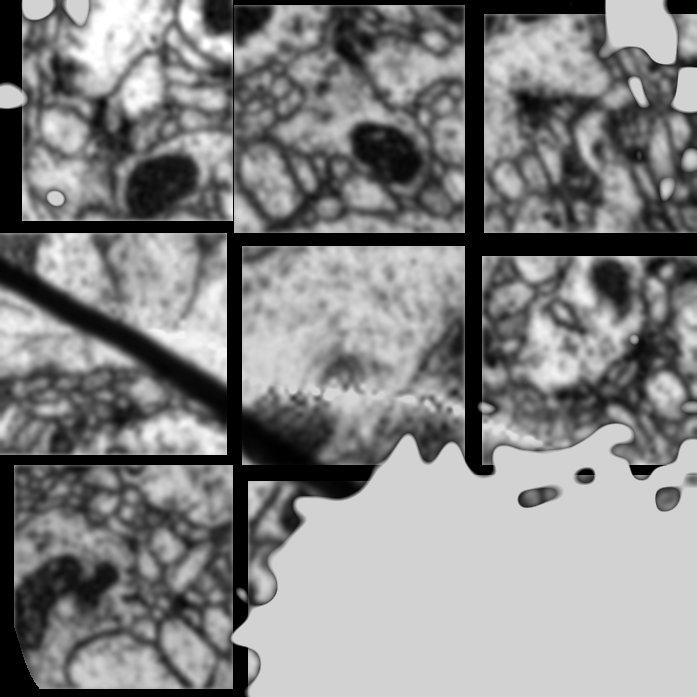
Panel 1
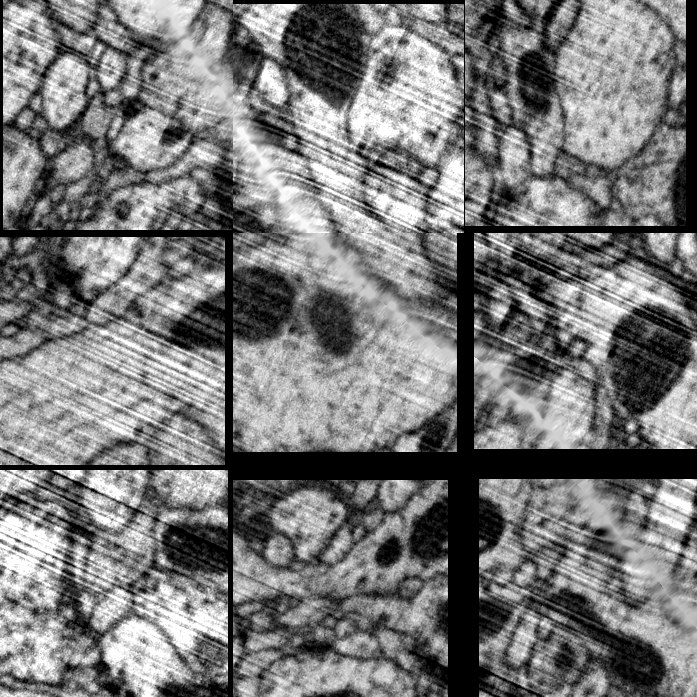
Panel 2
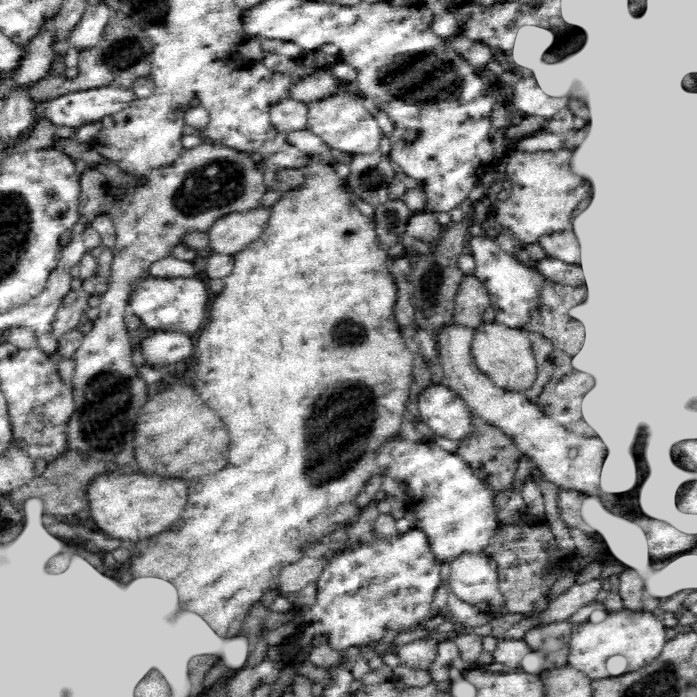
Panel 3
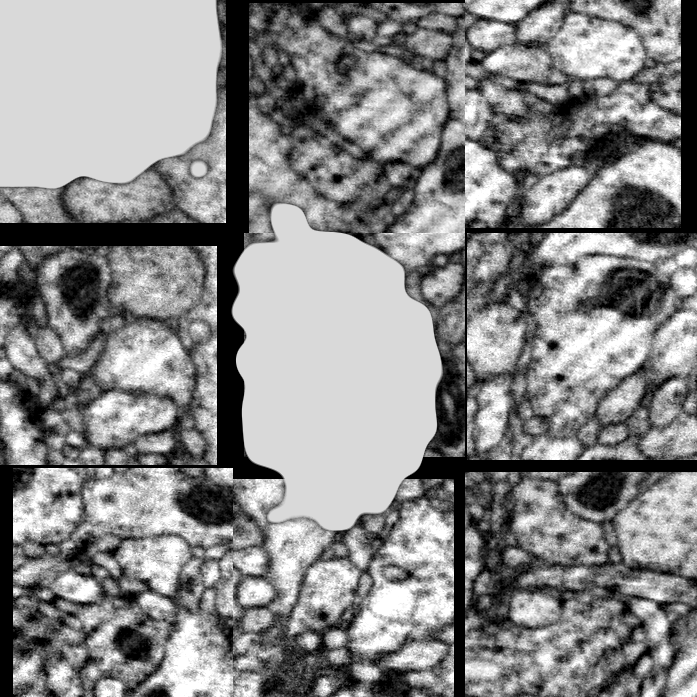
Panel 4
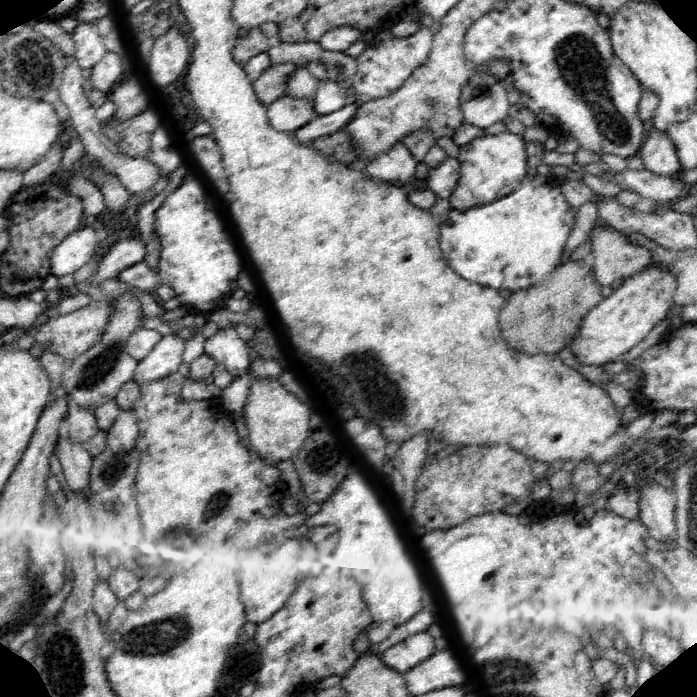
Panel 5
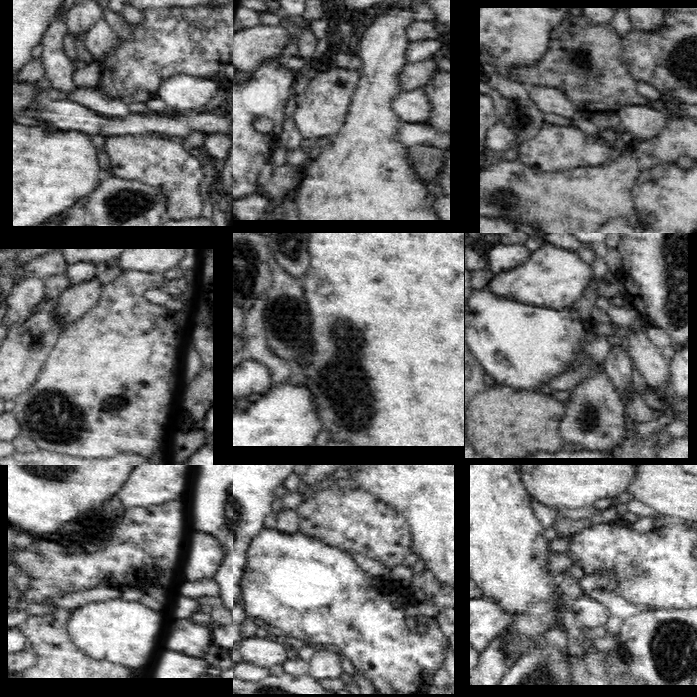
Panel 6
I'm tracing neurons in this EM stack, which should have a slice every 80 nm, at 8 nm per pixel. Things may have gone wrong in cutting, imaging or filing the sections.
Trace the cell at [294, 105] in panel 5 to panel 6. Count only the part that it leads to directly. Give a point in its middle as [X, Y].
[412, 105]

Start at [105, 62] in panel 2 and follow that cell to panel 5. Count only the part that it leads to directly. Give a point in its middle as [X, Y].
[445, 669]

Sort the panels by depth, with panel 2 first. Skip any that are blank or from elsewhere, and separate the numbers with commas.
2, 3, 1, 4, 6, 5

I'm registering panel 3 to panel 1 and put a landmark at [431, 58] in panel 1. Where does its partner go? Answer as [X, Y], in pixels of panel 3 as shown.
[154, 104]

